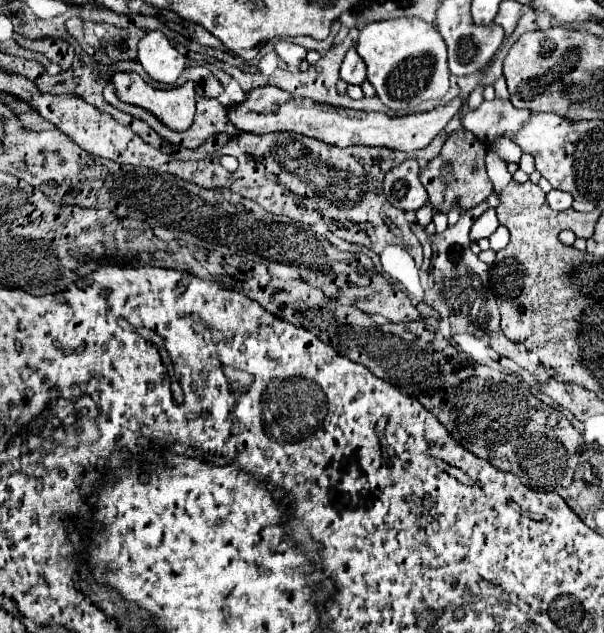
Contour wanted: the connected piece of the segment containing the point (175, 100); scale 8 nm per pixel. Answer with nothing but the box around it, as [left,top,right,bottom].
[112,72,196,132]

